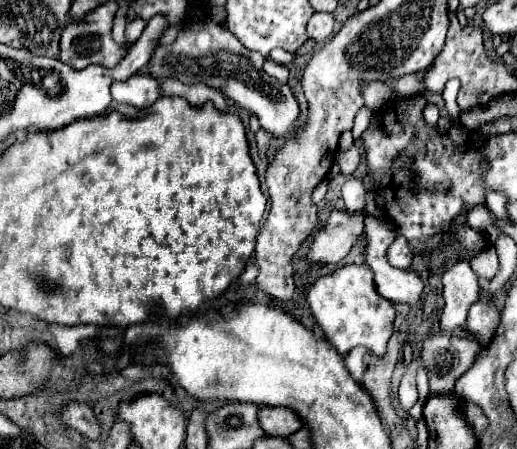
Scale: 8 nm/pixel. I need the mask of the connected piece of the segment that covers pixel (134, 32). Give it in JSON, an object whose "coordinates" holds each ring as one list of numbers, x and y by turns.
{"coordinates":[[140,17,128,19,128,23,126,23,126,39,128,39,128,43,134,43,140,37,140,33,144,31,144,27,146,27,144,19,140,19]]}

